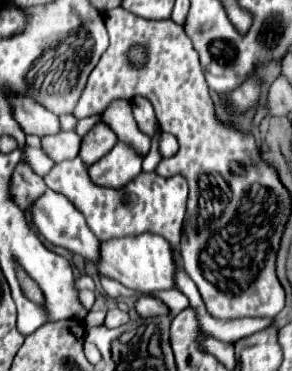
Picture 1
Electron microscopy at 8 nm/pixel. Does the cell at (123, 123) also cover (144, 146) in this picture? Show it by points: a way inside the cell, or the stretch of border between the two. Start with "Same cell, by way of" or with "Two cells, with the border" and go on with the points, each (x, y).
Same cell, by way of (135, 136)

